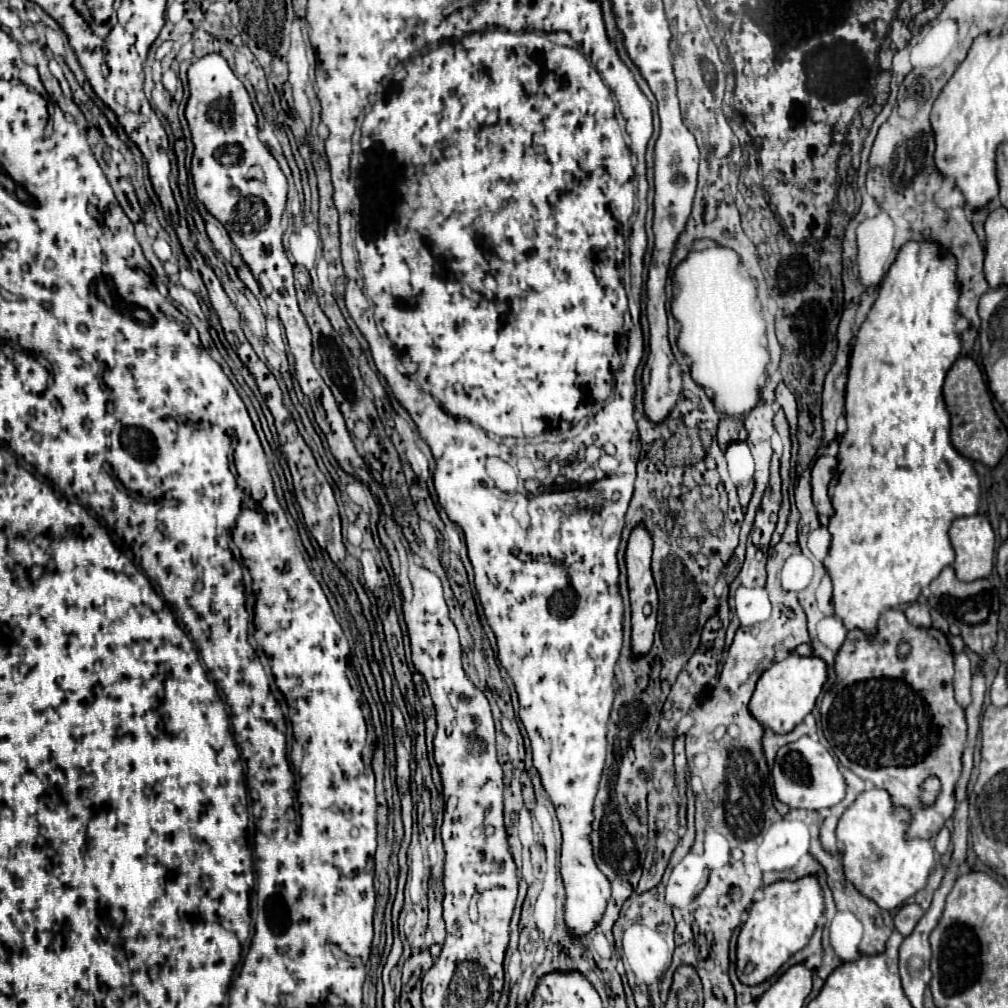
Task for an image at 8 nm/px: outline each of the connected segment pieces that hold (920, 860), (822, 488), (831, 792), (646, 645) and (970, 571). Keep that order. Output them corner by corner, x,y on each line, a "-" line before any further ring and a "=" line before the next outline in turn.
866,789
862,791
856,801
842,813
836,825
836,839
844,845
842,847
842,863
844,863
844,877
848,883
852,883
864,897
872,899
882,909
898,909
904,905
908,897
918,893
934,867
934,845
926,839
908,839
906,829
910,825
912,817
908,809
894,807
890,801
890,795
884,789
=
822,455
816,459
816,463
812,467
812,477
810,477
814,507
818,509
818,513
822,513
826,517
830,517
834,513
834,509
830,505
830,497
828,497
828,483
832,479
832,471
836,471
836,459
830,455
=
800,737
798,741
792,741
782,749
778,749
774,759
772,779
778,801
798,809
810,809
810,811
828,809
838,801
842,801
846,793
844,777
838,771
838,763
834,761
832,753
810,737
=
636,527
628,539
626,547
626,577
630,589
630,607
632,607
632,657
644,657
654,641
656,631
656,609
658,609
658,593
650,571
650,557
652,557
652,537
646,529
=
984,515
956,519
950,527
950,541
956,553
954,571
960,581
976,581
992,573
994,531

